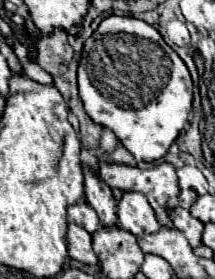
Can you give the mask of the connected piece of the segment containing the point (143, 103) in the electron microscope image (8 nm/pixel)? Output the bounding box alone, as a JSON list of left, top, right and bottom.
[79,16,193,162]

